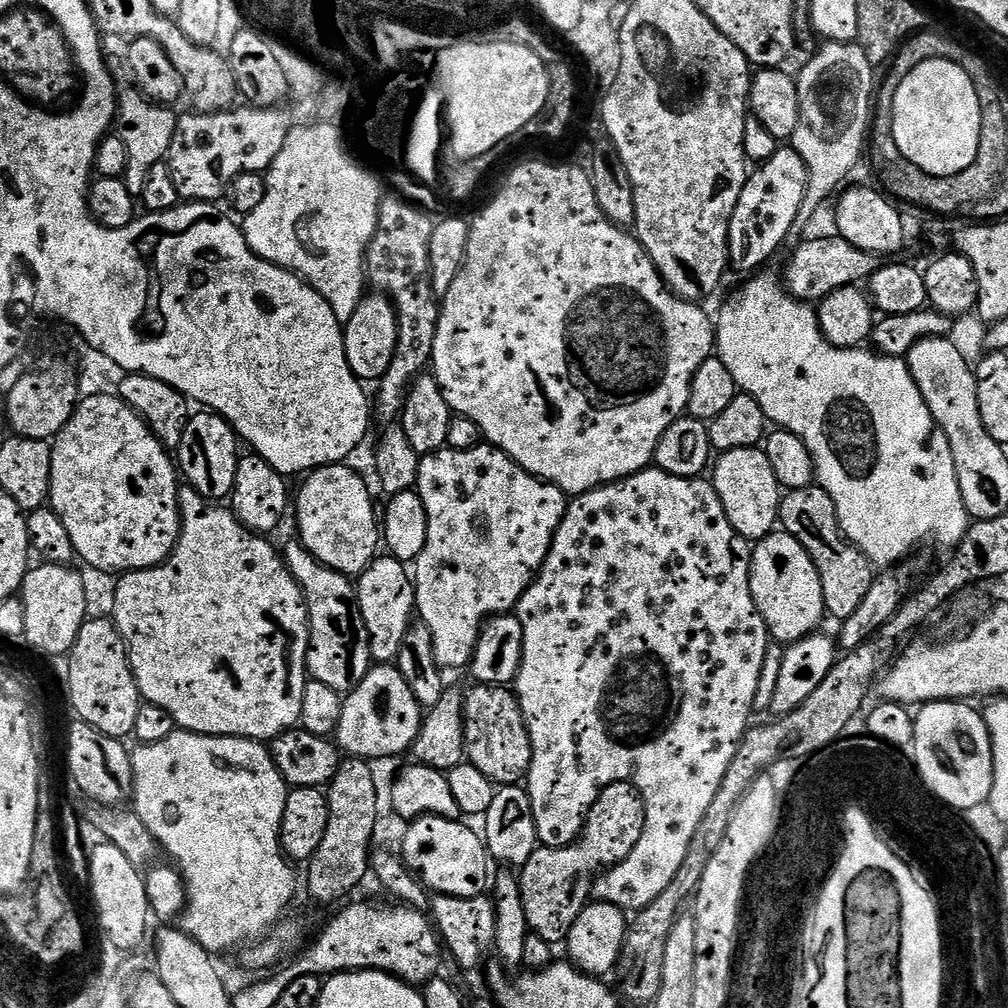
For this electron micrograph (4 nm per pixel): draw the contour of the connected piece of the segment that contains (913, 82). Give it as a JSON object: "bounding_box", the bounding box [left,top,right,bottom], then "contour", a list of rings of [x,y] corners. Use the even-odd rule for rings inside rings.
{"bounding_box":[893,58,982,175],"contour":[[[926,58],[899,83],[893,104],[893,134],[901,153],[927,174],[956,175],[966,170],[974,162],[982,134],[982,106],[971,75],[955,59]]]}

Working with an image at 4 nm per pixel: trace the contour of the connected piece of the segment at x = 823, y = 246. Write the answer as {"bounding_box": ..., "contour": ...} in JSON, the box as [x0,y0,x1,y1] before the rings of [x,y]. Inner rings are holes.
{"bounding_box":[782,234,882,302],"contour":[[[838,234],[831,235],[808,240],[793,250],[792,257],[784,268],[784,276],[782,275],[782,283],[789,296],[805,302],[819,302],[834,290],[869,281],[881,268],[882,260],[876,253],[858,250],[858,246],[850,246],[850,242],[846,242]]]}

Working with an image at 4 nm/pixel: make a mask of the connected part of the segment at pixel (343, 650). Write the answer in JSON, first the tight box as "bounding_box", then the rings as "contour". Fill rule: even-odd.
{"bounding_box":[282,542,374,692],"contour":[[[300,542],[286,545],[282,548],[282,555],[308,603],[309,677],[318,682],[326,682],[326,686],[335,692],[352,692],[360,685],[362,678],[366,678],[369,668],[374,664],[366,622],[362,622],[358,606],[355,583],[342,573],[328,568]]]}

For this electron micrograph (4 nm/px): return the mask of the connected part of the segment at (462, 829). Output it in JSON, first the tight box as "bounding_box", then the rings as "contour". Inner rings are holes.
{"bounding_box":[402,816,490,898],"contour":[[[419,816],[411,821],[402,845],[402,859],[413,873],[418,874],[426,889],[442,896],[474,898],[485,895],[490,884],[490,857],[481,833],[467,828],[460,820]]]}

